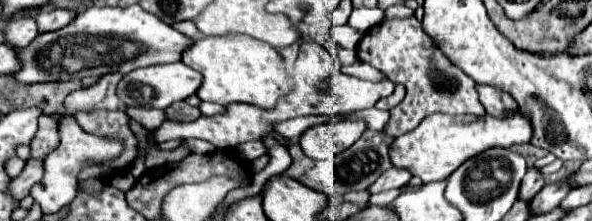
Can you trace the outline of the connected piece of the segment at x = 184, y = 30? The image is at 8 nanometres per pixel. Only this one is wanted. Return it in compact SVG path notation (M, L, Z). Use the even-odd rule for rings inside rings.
M179 22L179 24L173 24L173 28L177 28L181 34L185 34L187 38L193 38L193 40L197 40L201 36L201 32L197 30L197 26L193 22Z

